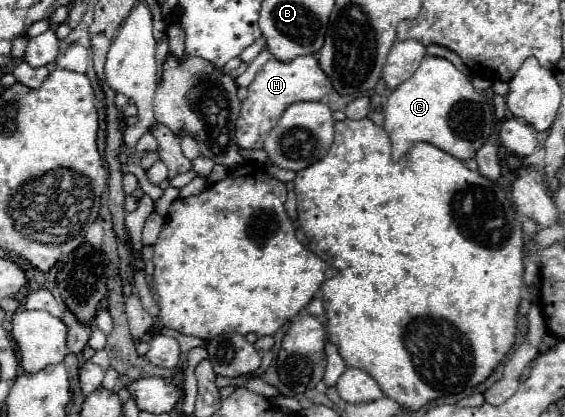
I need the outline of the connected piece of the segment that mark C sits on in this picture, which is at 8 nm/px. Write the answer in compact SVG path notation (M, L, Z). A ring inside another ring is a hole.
M424 56L420 62L418 70L402 82L394 92L388 94L386 104L384 104L384 130L388 132L392 140L392 158L400 160L410 152L410 148L418 142L428 142L448 154L452 154L458 160L470 160L476 156L478 148L488 140L492 134L492 122L494 122L494 112L492 106L488 104L486 96L474 90L472 82L464 72L460 72L452 62L436 56Z

